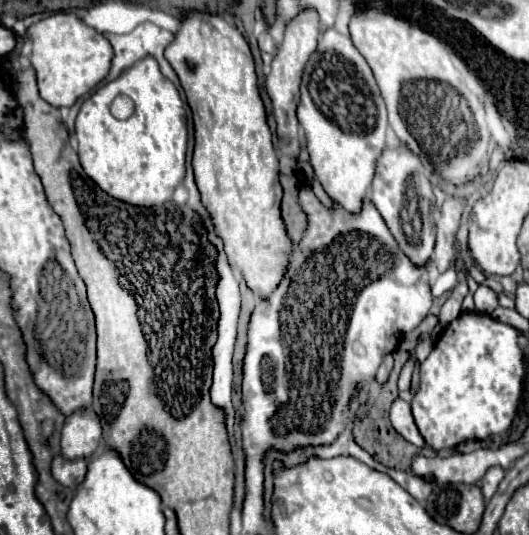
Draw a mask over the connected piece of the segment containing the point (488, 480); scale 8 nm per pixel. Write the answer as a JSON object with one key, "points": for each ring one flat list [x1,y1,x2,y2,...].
{"points":[[498,467,488,469,488,471,486,471,486,475,482,477,482,481,480,481,480,483,482,483,482,493,484,493,486,501,496,493,496,489,498,489,498,485,500,485,502,477,504,477,504,469,498,469]]}

